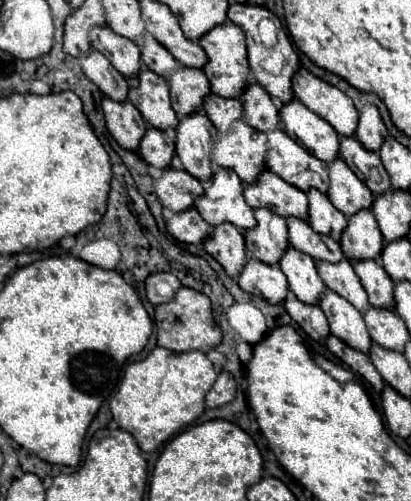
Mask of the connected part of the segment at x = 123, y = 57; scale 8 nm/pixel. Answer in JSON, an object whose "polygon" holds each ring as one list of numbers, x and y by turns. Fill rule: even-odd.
{"polygon":[[108,26,90,28,92,48,102,52,112,66,126,78,136,78,140,72,140,48,132,40,118,36]]}

